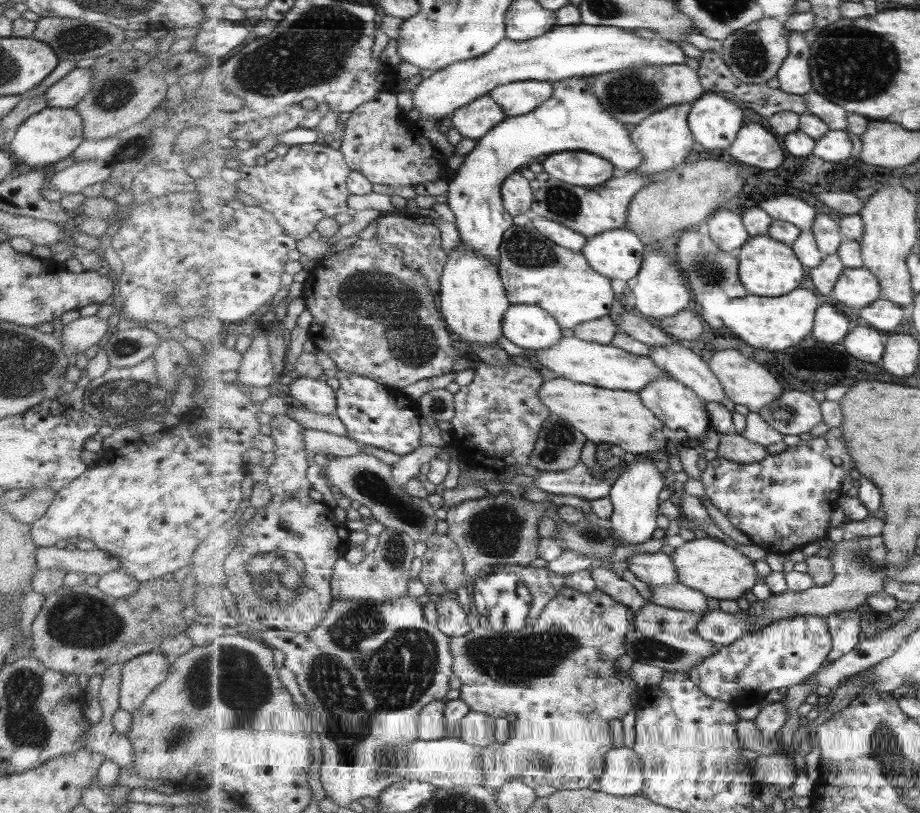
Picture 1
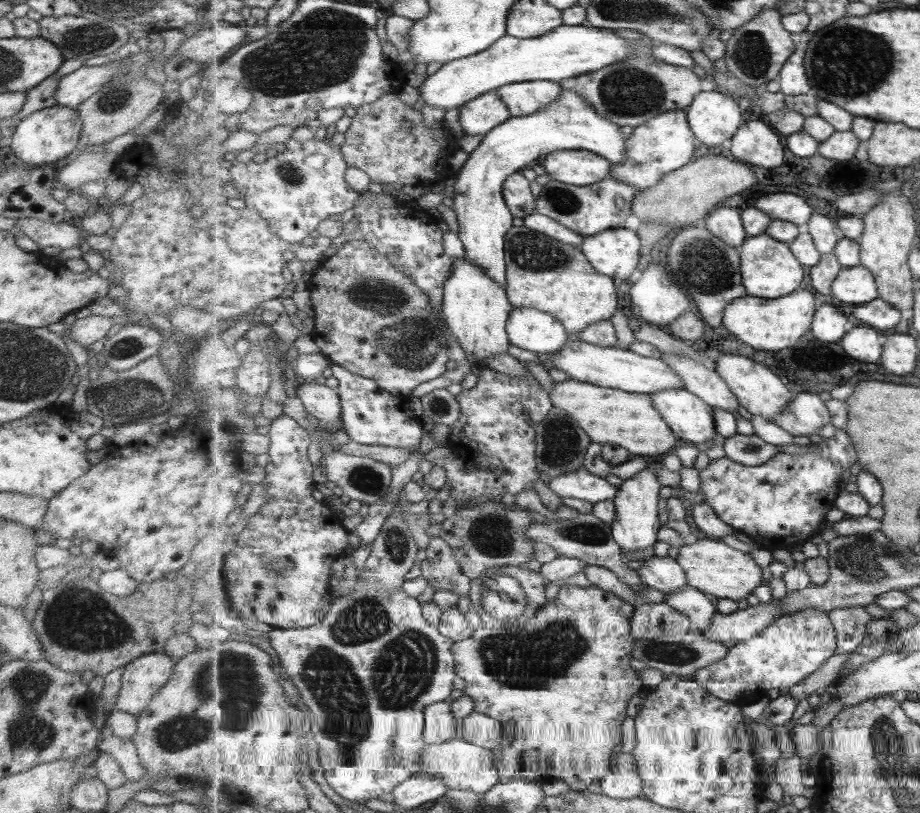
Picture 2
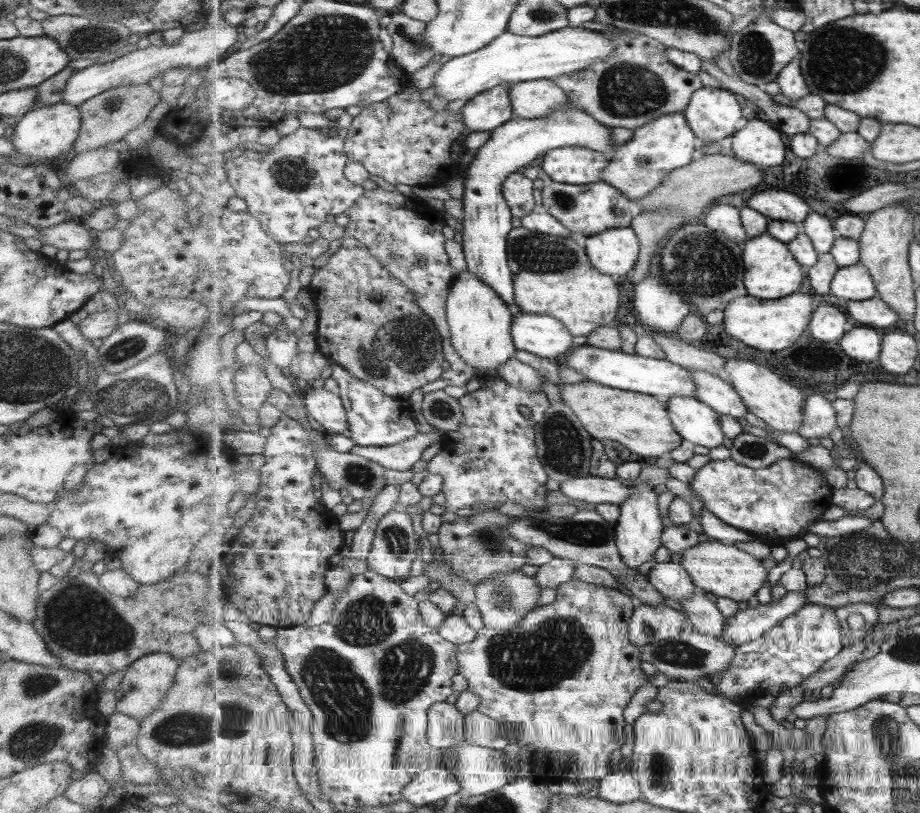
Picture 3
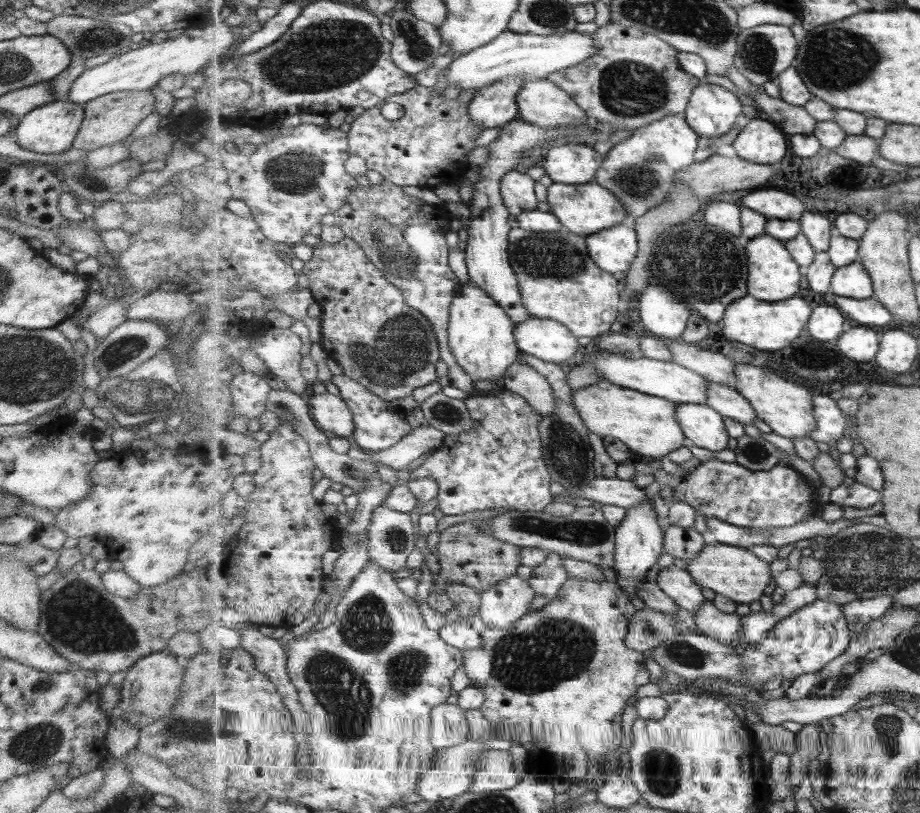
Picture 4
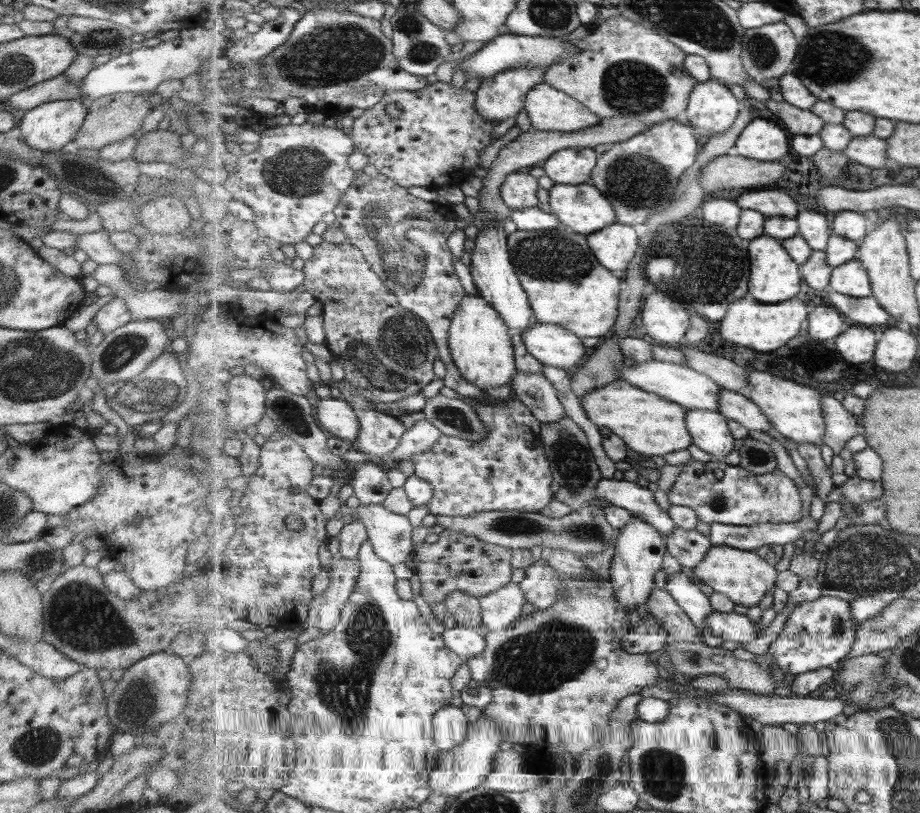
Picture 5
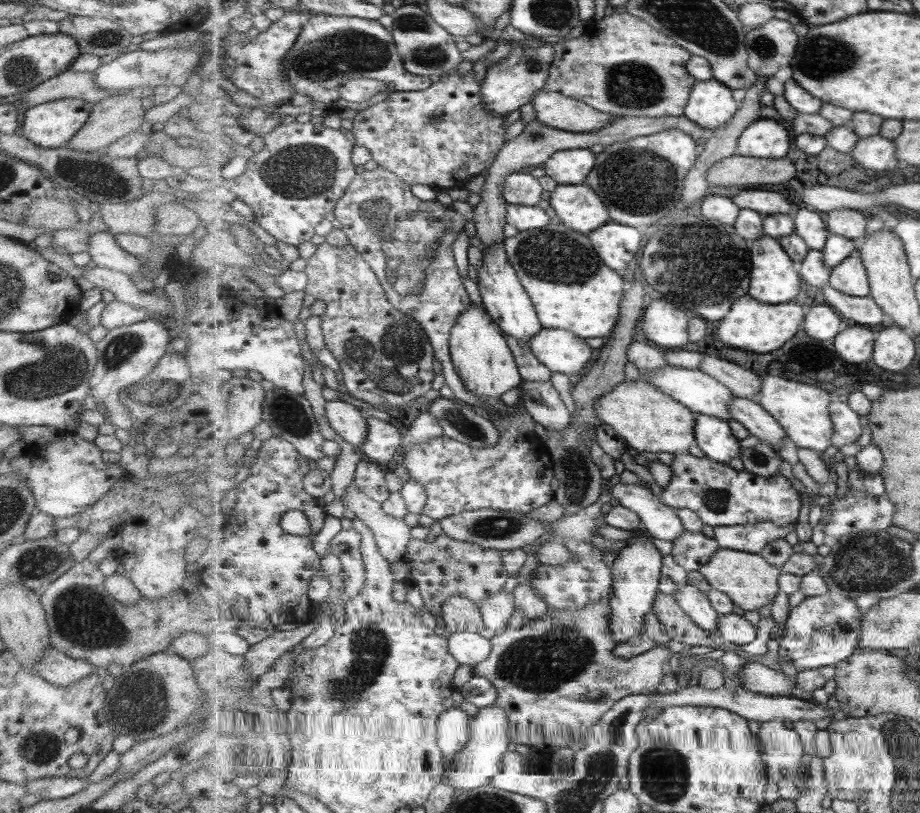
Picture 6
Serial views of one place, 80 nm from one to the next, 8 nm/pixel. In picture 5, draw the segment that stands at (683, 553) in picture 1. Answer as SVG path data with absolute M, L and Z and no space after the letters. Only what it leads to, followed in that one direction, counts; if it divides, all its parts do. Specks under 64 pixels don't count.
M713 546L706 552L705 558L693 569L694 574L714 592L726 594L735 604L757 606L765 594L773 588L776 590L776 580L780 573L774 564L757 555L756 551L746 551L728 546Z

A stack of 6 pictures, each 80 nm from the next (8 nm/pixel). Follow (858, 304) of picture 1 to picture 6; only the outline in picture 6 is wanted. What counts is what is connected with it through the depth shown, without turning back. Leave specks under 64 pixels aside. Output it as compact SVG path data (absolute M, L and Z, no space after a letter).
M859 253L846 258L832 270L829 285L843 294L854 297L870 296L870 276Z

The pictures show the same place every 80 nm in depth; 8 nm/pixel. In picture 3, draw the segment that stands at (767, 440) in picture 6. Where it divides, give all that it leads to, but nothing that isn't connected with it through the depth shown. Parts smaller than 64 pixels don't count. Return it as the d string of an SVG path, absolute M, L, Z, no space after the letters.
M703 369L689 371L696 384L696 397L711 405L720 415L728 414L739 418L749 412L743 397L731 383Z

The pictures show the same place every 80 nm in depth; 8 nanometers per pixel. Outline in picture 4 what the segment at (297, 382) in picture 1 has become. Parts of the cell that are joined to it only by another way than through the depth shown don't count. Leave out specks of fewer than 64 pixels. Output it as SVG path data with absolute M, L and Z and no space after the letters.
M313 394L308 400L312 417L328 435L345 437L355 432L355 421L350 406L341 396Z

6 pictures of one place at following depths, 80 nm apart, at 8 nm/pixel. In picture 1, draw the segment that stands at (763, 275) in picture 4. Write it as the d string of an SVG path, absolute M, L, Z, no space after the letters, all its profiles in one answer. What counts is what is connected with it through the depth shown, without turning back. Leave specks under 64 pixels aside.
M770 235L750 237L739 251L740 277L747 286L749 295L778 297L785 296L799 288L803 282L805 265L799 260L798 254L791 245L774 240Z

